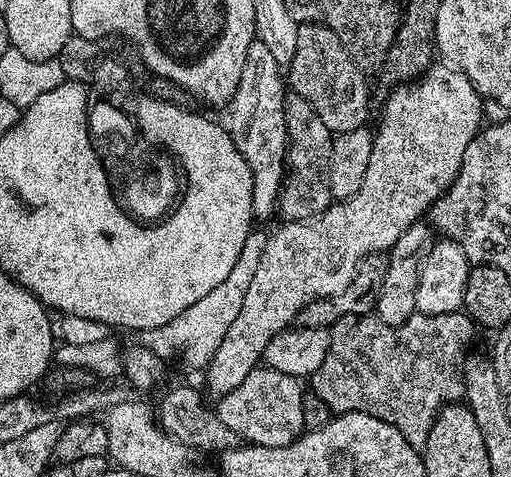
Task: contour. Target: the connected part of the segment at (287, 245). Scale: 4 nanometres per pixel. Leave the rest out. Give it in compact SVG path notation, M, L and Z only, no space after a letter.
M433 65L415 81L397 86L390 91L388 99L382 104L382 110L384 110L384 112L380 115L380 128L375 128L372 136L370 165L366 165L366 177L362 181L362 189L358 189L358 193L354 193L354 197L333 202L332 206L327 207L317 218L303 219L297 223L281 222L279 224L281 227L278 228L276 232L271 232L271 234L267 236L265 249L262 252L262 259L258 264L254 279L246 292L246 297L243 298L242 309L239 310L238 317L231 322L231 326L227 330L226 335L222 338L221 345L219 345L217 352L213 355L213 359L210 360L207 365L208 387L213 391L213 396L219 397L225 395L226 393L230 393L230 389L242 385L243 379L246 378L254 368L261 366L266 345L270 345L270 341L277 333L289 330L289 328L297 322L296 314L298 314L303 307L311 308L319 299L329 299L332 295L342 294L342 292L351 285L353 279L356 278L359 264L365 262L369 257L376 257L381 253L391 252L393 245L398 241L398 237L402 237L405 229L417 222L417 220L421 218L420 214L422 214L423 211L425 214L456 179L456 174L460 172L460 166L462 165L462 157L466 157L466 145L470 145L470 141L474 141L474 137L481 131L482 124L485 122L483 119L484 106L486 106L486 103L474 89L471 81L469 81L461 71L456 70L456 68L451 65L440 66L444 67Z

